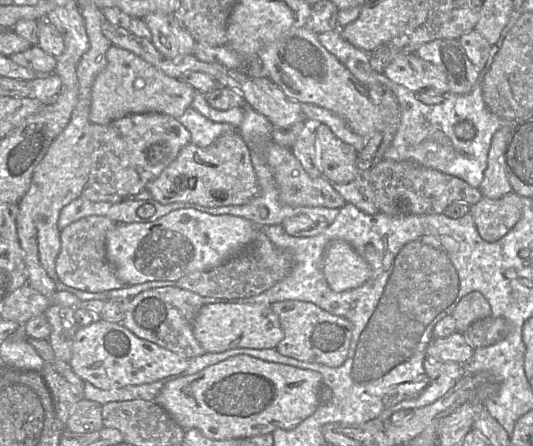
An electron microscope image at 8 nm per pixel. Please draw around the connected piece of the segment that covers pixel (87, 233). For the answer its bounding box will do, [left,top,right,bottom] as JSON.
[55,216,126,292]

